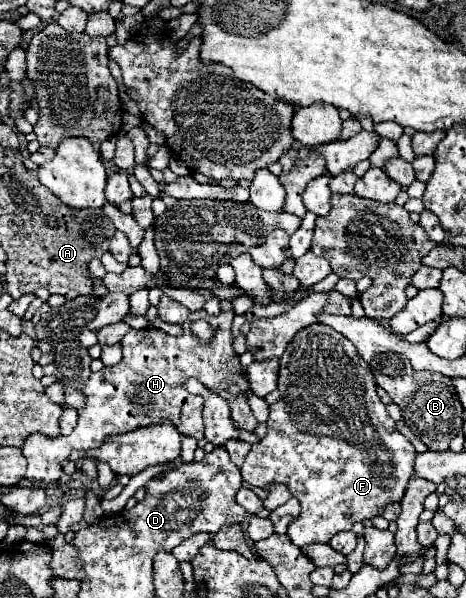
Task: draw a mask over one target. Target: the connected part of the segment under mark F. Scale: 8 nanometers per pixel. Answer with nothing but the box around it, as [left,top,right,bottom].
[242,323,416,547]

